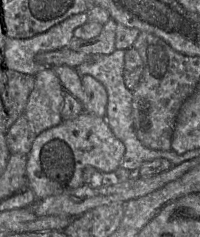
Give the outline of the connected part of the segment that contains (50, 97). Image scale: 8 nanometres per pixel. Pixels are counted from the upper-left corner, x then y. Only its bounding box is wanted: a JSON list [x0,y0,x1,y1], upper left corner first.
[24,67,65,135]

